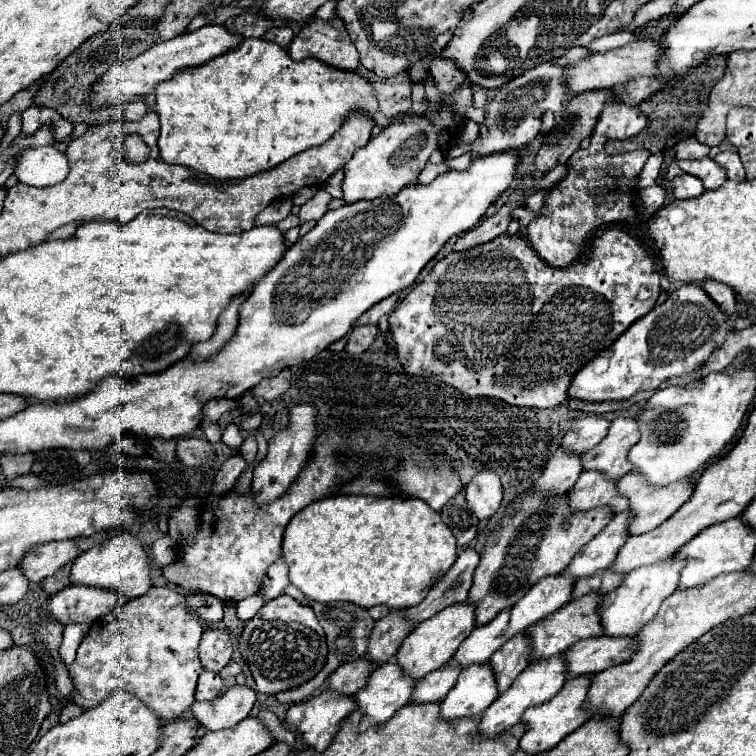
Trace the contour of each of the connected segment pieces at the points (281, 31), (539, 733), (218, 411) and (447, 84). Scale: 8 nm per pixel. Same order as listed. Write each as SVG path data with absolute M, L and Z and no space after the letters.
M272 27L264 33L264 39L270 39L270 41L274 41L276 45L280 45L284 49L290 45L292 37L294 37L294 31L290 27Z
M576 677L576 681L566 681L564 687L558 691L558 695L544 705L532 707L522 715L522 723L528 727L526 733L520 739L520 749L526 751L528 755L540 755L544 751L554 749L564 737L568 737L572 731L576 731L580 725L588 721L584 713L580 713L580 705L584 703L586 691L588 691L588 681L590 677Z
M210 399L210 401L206 401L202 413L204 413L206 421L216 423L220 419L220 415L230 411L230 409L232 409L232 401L228 401L228 399Z
M434 57L430 63L430 73L440 93L452 93L466 81L466 73L452 59L448 61L446 57Z

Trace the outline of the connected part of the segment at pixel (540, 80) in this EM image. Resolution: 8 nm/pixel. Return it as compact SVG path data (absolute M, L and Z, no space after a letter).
M542 63L534 69L524 71L516 79L508 81L502 85L496 95L484 105L486 119L480 125L480 139L472 143L472 147L460 139L448 145L446 157L458 157L462 153L474 151L478 155L488 155L488 153L502 153L510 149L520 149L528 145L538 133L540 133L540 119L544 111L554 111L560 113L564 107L564 99L568 97L568 87L564 83L566 73L570 65L558 65L558 63Z

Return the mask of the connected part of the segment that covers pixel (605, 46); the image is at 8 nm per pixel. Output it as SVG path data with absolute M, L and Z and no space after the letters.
M620 31L620 33L612 33L612 35L606 35L606 37L600 37L600 39L594 39L590 45L586 45L590 51L610 51L610 49L616 49L620 47L622 43L628 43L628 41L634 41L636 39L636 33L634 31Z

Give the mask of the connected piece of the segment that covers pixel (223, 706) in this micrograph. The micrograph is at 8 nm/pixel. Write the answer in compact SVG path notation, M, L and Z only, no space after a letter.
M230 687L224 691L224 697L216 697L212 701L194 701L190 707L190 717L204 725L208 731L228 729L248 717L254 707L256 691L250 687Z

